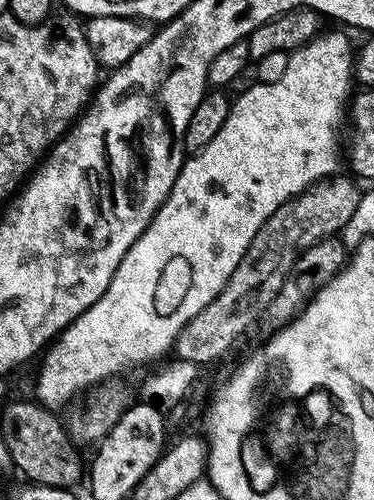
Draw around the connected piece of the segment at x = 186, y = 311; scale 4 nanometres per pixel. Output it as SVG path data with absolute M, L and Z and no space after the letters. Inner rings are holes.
M324 31L288 55L285 74L281 74L277 82L252 83L252 88L234 97L229 118L225 118L225 126L217 130L217 138L184 159L173 190L141 238L133 242L121 266L117 266L105 294L63 329L42 353L43 365L35 380L34 395L44 408L60 410L92 386L118 377L115 376L118 372L170 353L177 334L189 318L201 314L201 310L217 298L225 282L229 282L229 274L237 270L237 262L241 262L245 250L249 250L249 242L253 242L265 218L286 200L294 200L302 194L310 184L340 171L339 127L353 96L353 44L351 48L348 33L343 32ZM251 160L263 160L263 185L259 185L258 174L251 172Z

